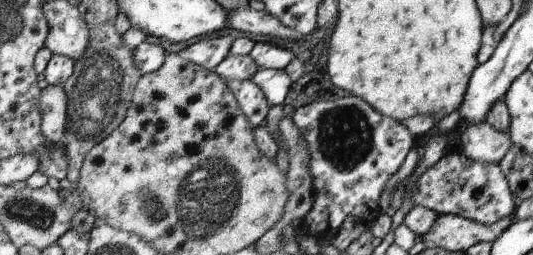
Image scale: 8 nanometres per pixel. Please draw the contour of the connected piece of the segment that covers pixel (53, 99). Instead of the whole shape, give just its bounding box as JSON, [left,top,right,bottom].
[40,85,68,145]

